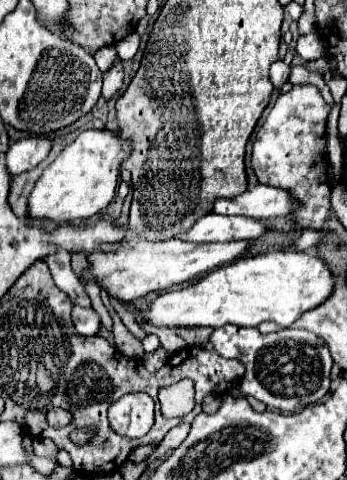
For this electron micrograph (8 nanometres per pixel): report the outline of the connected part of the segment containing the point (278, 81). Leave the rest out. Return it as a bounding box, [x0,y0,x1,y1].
[271,60,289,90]

